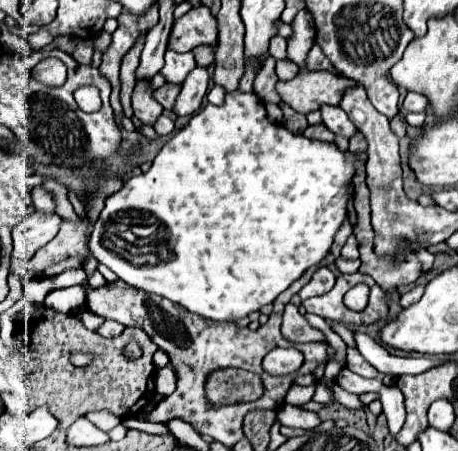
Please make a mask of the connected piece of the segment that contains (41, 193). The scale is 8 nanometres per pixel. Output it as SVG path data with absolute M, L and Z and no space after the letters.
M41 186L33 188L33 204L35 204L35 208L41 210L41 212L51 212L51 210L55 208L51 194L49 194L47 190L43 190Z

